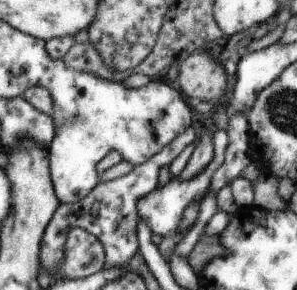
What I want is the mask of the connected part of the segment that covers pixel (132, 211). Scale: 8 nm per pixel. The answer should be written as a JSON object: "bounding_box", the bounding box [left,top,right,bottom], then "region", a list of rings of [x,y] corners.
{"bounding_box":[40,127,196,273],"region":[[[189,127],[183,133],[179,133],[169,145],[165,145],[161,151],[157,151],[151,159],[134,166],[131,172],[106,182],[98,181],[87,196],[75,203],[59,203],[44,230],[43,240],[40,242],[40,269],[45,269],[49,273],[49,271],[59,267],[59,263],[65,257],[67,231],[71,228],[84,229],[100,240],[101,245],[104,246],[105,269],[111,269],[111,267],[123,268],[127,261],[138,252],[136,235],[138,217],[135,207],[137,199],[151,193],[155,187],[158,187],[157,173],[159,173],[159,167],[168,166],[183,151],[183,147],[189,148],[196,140],[195,129]]]}

